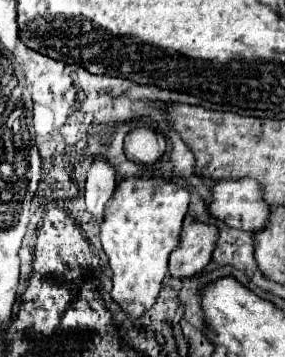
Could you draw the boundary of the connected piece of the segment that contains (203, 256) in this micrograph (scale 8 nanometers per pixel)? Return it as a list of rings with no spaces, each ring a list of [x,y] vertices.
[[[189,223],[181,229],[179,245],[169,257],[169,275],[189,279],[205,271],[217,241],[217,229],[207,223]]]

